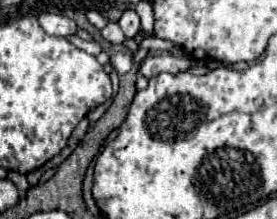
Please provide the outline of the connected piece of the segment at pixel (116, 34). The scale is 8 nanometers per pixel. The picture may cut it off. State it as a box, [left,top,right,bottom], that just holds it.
[101,21,125,43]

